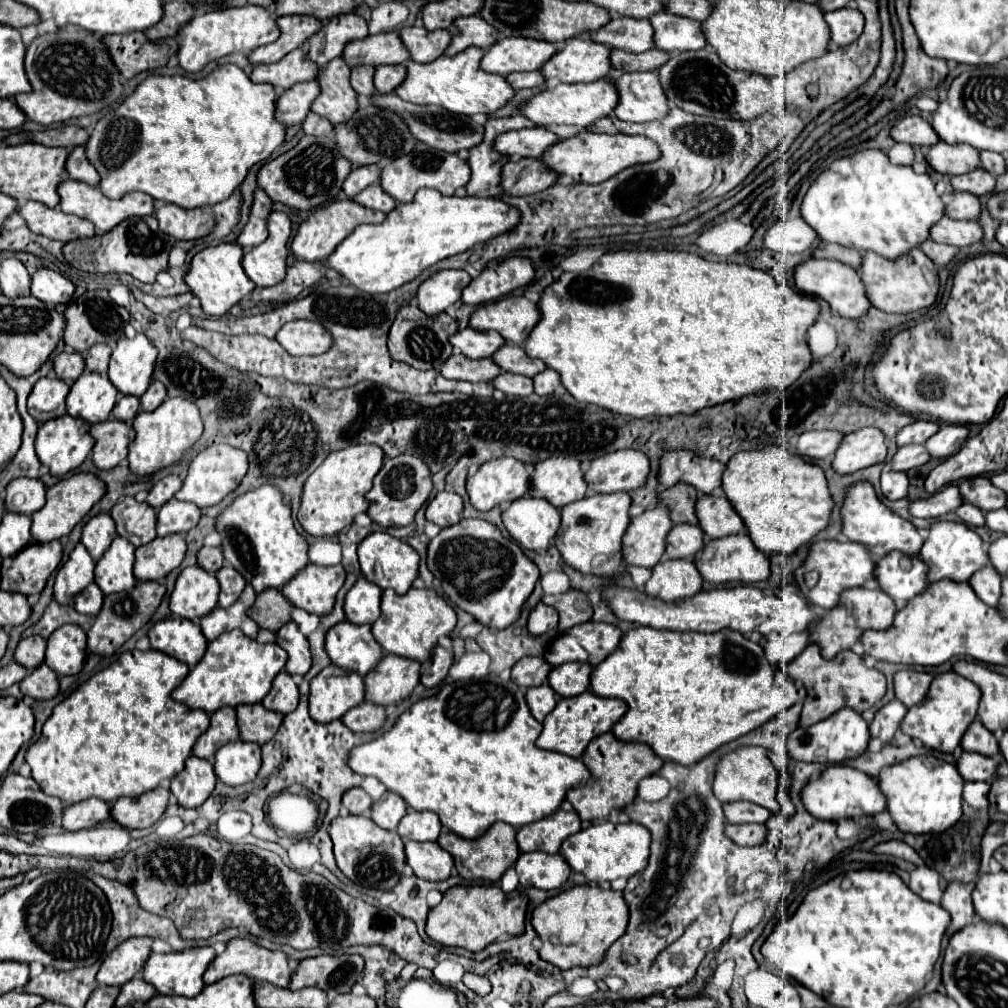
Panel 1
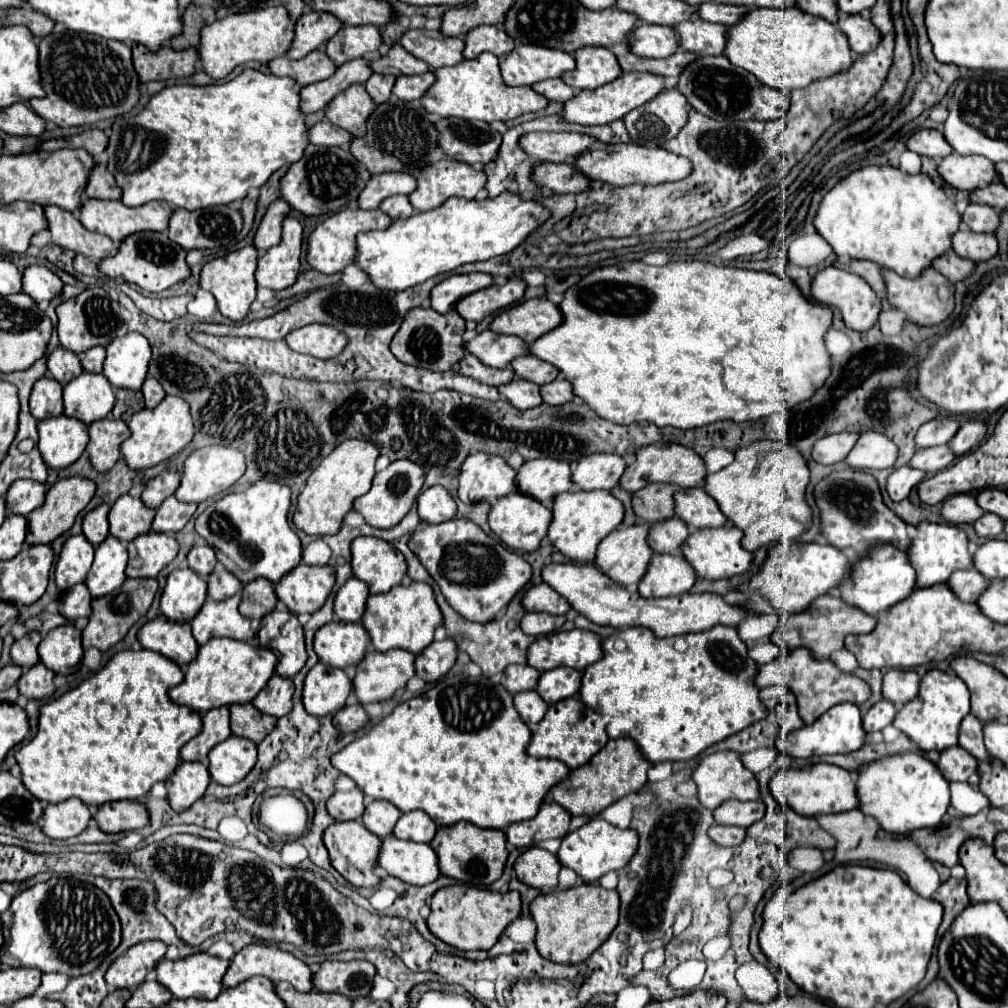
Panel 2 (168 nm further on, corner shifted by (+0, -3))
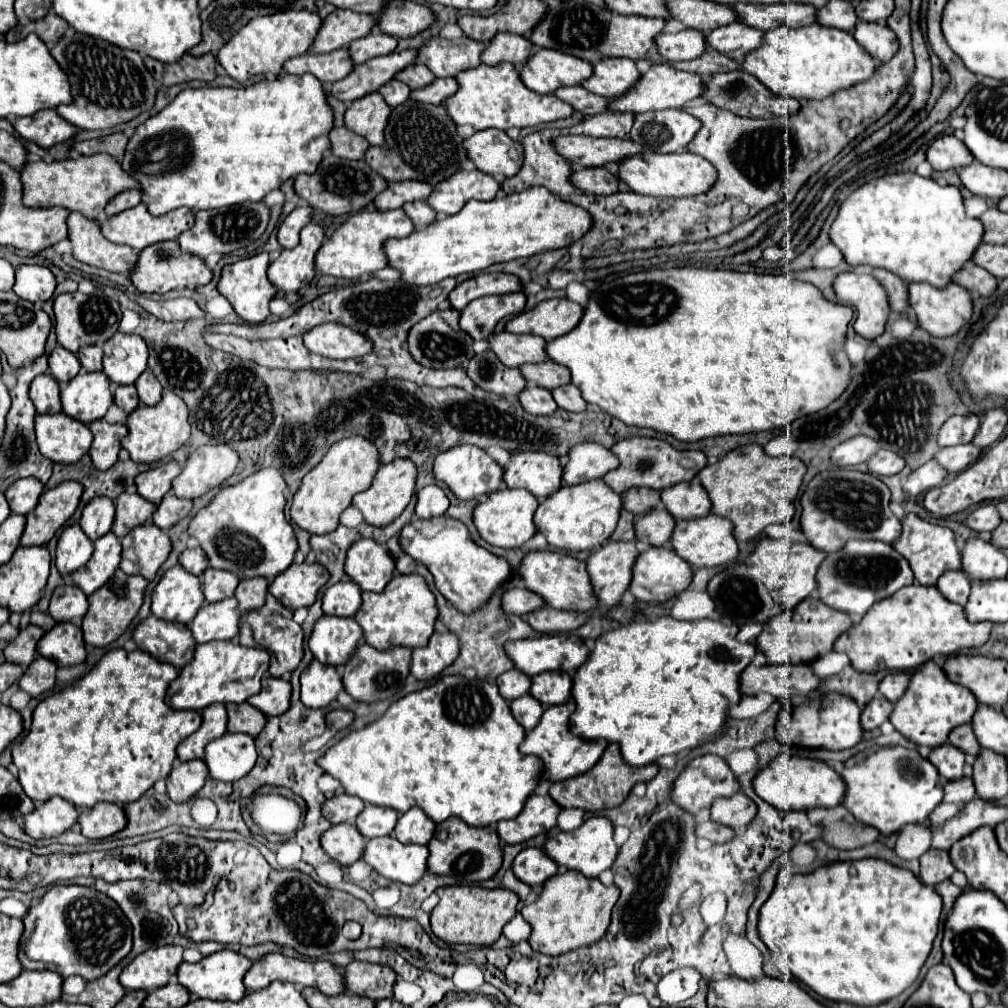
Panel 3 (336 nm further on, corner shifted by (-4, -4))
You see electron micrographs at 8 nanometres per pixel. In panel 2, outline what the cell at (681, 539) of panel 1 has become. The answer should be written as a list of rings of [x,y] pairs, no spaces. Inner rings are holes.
[[[678,517],[658,521],[650,525],[648,531],[648,545],[654,553],[676,553],[678,545],[688,537],[686,523],[678,521]]]

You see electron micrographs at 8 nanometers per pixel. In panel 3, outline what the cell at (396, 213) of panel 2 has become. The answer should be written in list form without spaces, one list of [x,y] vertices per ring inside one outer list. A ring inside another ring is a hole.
[[[422,200],[406,202],[406,206],[402,206],[402,210],[414,222],[416,228],[426,228],[436,218],[436,212],[426,202],[422,202]]]

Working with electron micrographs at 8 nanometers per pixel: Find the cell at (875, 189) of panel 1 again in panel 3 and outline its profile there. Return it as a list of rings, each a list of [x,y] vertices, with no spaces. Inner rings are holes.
[[[914,172],[886,174],[856,188],[838,210],[836,220],[830,226],[830,240],[844,254],[850,266],[872,266],[886,268],[900,276],[904,282],[928,282],[944,288],[956,270],[962,268],[972,252],[982,242],[982,222],[970,218],[962,206],[962,194],[956,186],[938,186],[932,178],[922,178]]]

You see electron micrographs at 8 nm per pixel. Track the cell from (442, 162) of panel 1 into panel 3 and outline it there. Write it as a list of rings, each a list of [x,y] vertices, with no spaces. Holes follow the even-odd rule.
[[[458,170],[458,174],[438,182],[426,200],[438,216],[456,214],[468,200],[492,200],[500,190],[500,182],[480,170]]]

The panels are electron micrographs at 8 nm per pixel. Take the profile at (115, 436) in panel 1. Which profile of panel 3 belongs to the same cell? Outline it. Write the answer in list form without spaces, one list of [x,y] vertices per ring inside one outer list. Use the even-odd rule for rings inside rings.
[[[102,418],[102,420],[96,420],[90,424],[90,432],[94,434],[90,458],[98,470],[108,470],[118,460],[118,452],[122,448],[120,442],[128,434],[128,428],[122,422],[108,424]]]

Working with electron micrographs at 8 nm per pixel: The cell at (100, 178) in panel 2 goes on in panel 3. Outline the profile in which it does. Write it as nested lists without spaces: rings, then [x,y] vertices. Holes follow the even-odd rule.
[[[126,190],[126,192],[122,192],[122,194],[116,194],[116,196],[106,204],[104,214],[106,214],[106,216],[114,216],[114,214],[118,214],[118,212],[122,212],[122,210],[128,210],[128,208],[140,204],[140,200],[142,200],[140,190]]]

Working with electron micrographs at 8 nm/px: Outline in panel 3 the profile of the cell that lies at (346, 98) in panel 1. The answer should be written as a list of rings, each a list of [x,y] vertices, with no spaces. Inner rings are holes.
[[[378,92],[368,94],[352,102],[344,114],[348,130],[364,136],[370,146],[384,146],[384,126],[390,116],[390,106],[380,98]]]

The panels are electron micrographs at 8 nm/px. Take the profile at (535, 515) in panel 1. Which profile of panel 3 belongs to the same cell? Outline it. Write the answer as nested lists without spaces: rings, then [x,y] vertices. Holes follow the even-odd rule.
[[[496,490],[488,498],[484,498],[474,510],[474,524],[480,536],[500,548],[522,548],[534,534],[534,512],[538,508],[538,500],[526,490]]]

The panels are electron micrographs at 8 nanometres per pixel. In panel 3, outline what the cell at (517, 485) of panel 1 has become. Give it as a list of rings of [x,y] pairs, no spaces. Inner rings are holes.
[[[454,446],[442,454],[436,456],[434,460],[434,476],[442,482],[448,484],[448,488],[460,498],[460,500],[474,500],[474,498],[486,498],[494,490],[500,488],[502,484],[502,466],[488,456],[482,448],[478,446]]]

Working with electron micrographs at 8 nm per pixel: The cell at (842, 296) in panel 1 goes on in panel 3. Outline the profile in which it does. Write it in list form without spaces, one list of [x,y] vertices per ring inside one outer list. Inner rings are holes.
[[[842,272],[834,280],[836,302],[844,306],[854,306],[856,334],[874,340],[884,332],[888,320],[888,296],[886,290],[870,274]]]

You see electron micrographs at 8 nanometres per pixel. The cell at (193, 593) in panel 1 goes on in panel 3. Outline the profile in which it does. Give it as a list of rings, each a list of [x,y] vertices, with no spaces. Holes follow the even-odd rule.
[[[180,564],[170,568],[152,592],[152,614],[160,620],[188,624],[204,606],[202,582]]]

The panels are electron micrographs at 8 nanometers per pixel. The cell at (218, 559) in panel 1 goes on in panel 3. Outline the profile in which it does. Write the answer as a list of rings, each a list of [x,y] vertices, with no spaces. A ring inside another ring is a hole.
[[[198,546],[198,548],[186,548],[182,554],[180,554],[180,564],[190,572],[190,574],[204,574],[204,570],[208,568],[208,558],[204,554],[204,550]]]

